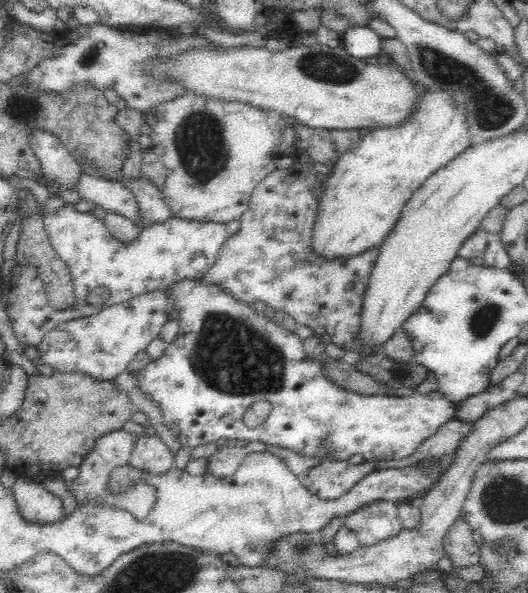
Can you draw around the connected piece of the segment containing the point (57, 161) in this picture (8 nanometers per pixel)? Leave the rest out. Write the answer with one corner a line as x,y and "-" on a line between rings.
35,128
27,141
48,178
63,188
69,188
79,180
82,172
80,164
57,136
44,128

